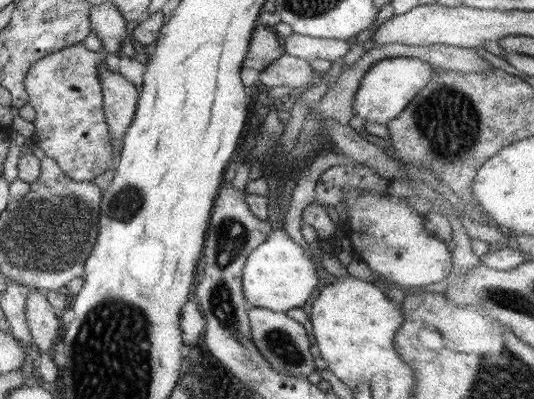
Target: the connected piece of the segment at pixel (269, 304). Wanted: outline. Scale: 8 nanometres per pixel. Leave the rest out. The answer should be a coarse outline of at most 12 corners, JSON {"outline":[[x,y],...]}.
{"outline":[[273,230],[241,271],[247,306],[307,307],[315,263]]}

